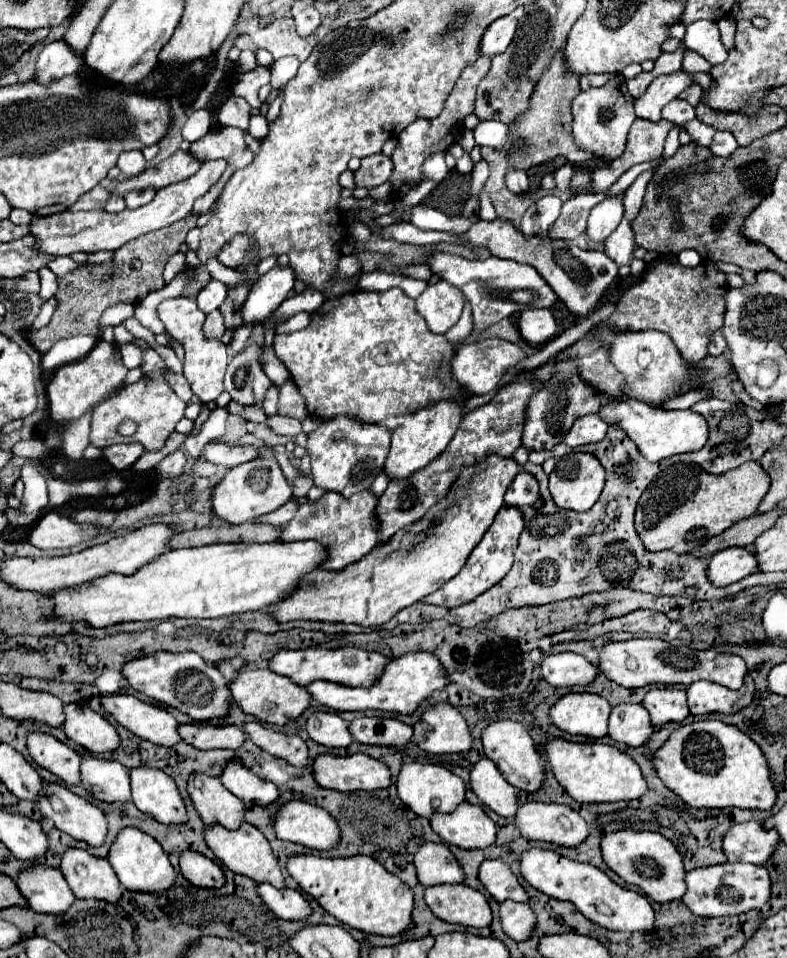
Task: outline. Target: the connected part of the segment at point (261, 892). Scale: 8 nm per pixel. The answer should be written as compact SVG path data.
M259 883L257 885L257 895L261 901L281 919L291 919L291 921L301 921L309 917L311 907L305 901L305 897L295 891L295 889L277 889L269 883Z

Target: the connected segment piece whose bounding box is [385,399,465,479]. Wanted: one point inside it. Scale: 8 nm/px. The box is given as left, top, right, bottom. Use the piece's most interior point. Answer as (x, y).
(425, 433)

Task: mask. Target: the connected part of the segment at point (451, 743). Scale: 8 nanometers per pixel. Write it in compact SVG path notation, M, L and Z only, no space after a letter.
M435 703L413 725L413 743L433 755L463 753L471 749L471 735L465 719L453 705Z

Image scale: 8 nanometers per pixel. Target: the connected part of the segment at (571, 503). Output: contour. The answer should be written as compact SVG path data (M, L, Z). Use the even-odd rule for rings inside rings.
M567 453L549 475L549 491L557 507L587 511L605 487L605 469L599 459L589 453Z

